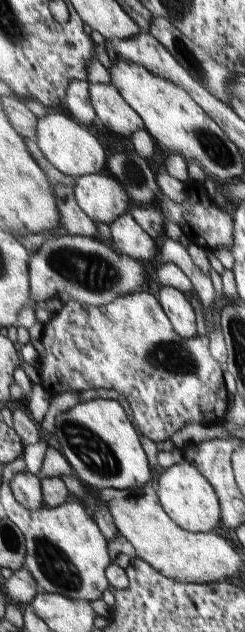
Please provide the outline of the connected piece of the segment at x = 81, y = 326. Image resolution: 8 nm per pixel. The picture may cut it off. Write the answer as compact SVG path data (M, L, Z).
M140 290L136 294L124 294L124 296L116 296L110 304L104 304L104 306L84 306L76 300L66 300L64 306L52 314L52 318L42 324L42 332L40 332L40 344L44 348L44 356L38 354L38 364L34 366L34 370L38 372L38 378L40 378L40 386L44 386L48 390L50 396L56 396L56 394L64 394L64 392L82 392L82 390L88 390L88 388L112 388L116 390L120 396L126 398L130 410L132 410L132 416L134 416L134 422L136 426L140 428L140 434L146 436L148 440L152 442L162 442L162 440L170 440L172 432L176 432L178 428L182 428L186 422L196 422L196 424L212 424L212 422L222 422L224 418L224 410L228 408L228 400L226 400L226 390L224 390L224 384L222 384L222 370L220 370L220 362L216 362L212 356L210 356L210 350L208 350L208 336L194 336L190 340L184 340L180 338L174 330L172 330L172 324L170 320L166 318L162 306L158 300L154 300L152 294L148 294L148 290Z

